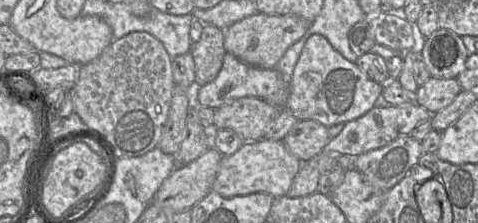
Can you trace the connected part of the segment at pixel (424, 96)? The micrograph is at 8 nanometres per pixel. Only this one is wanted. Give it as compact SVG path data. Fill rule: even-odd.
M430 77L415 93L415 102L432 115L450 105L462 91L457 78Z

